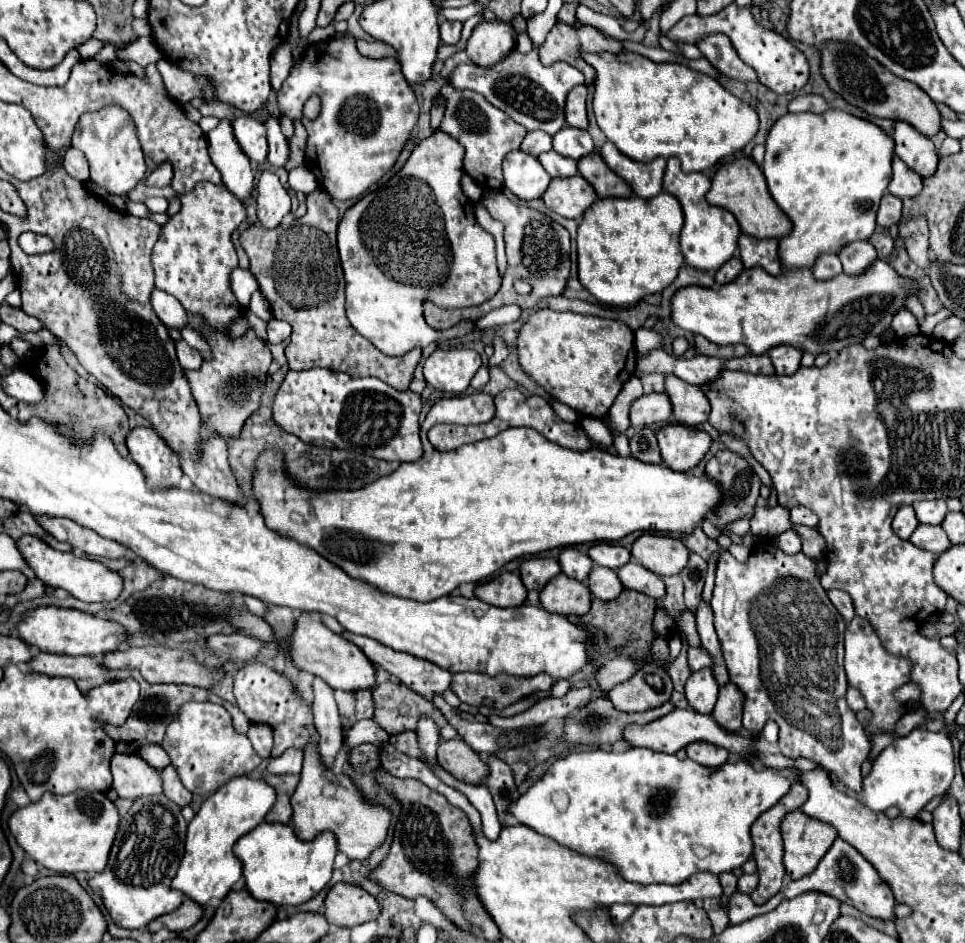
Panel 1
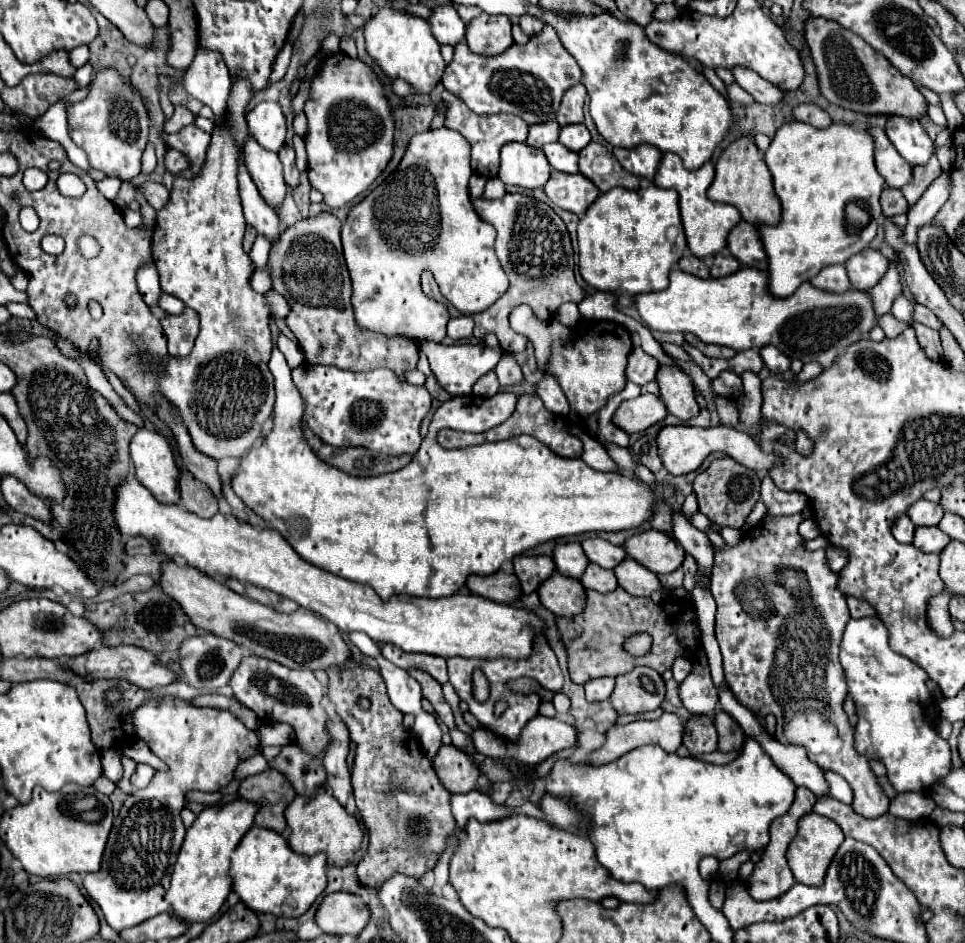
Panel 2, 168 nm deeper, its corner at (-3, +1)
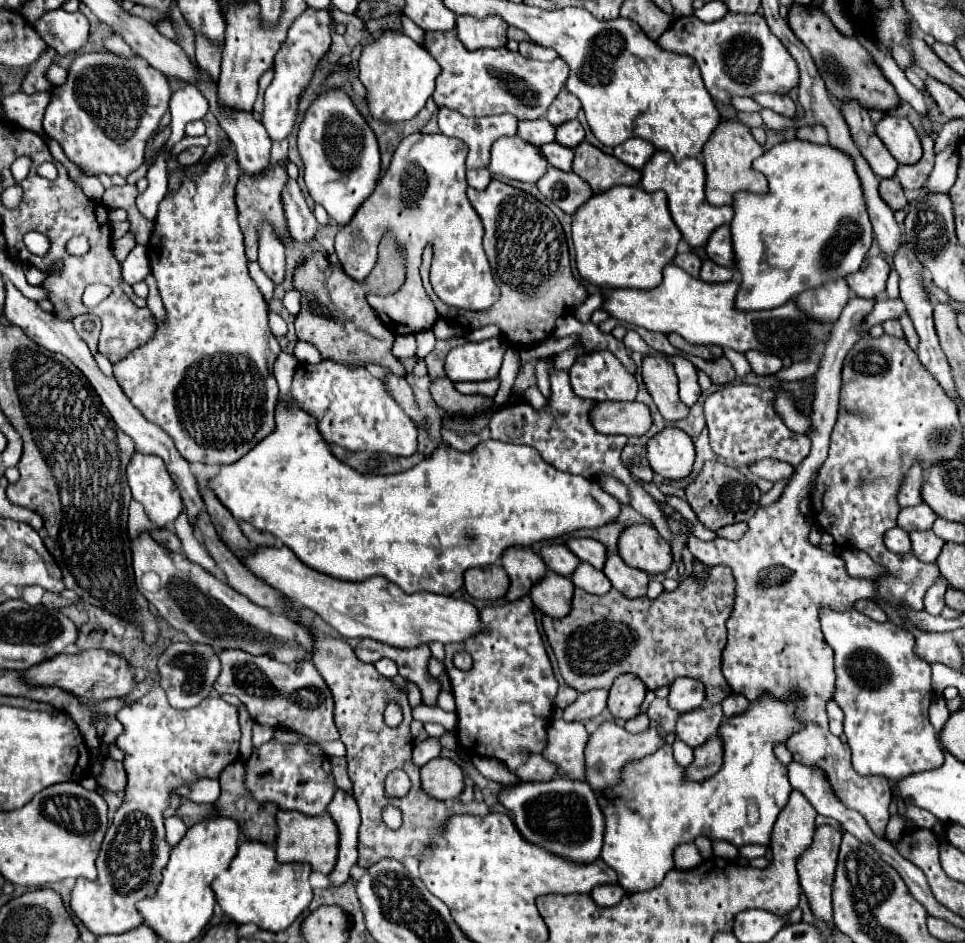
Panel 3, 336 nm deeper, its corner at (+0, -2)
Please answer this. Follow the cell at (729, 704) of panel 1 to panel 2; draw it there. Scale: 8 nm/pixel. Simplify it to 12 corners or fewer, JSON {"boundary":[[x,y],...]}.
{"boundary":[[715,715],[717,751],[739,751],[745,735],[727,715]]}

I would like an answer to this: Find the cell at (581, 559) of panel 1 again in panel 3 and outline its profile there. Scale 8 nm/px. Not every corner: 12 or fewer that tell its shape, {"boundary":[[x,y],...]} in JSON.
{"boundary":[[564,544],[542,548],[546,566],[572,576],[580,560]]}

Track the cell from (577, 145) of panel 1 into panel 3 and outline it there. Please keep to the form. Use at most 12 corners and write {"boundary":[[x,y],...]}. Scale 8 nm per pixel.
{"boundary":[[578,120],[556,128],[556,142],[576,148],[584,140]]}

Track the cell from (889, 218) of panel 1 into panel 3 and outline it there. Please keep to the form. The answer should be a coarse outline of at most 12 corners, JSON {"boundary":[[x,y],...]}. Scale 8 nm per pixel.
{"boundary":[[896,180],[880,182],[880,196],[892,210],[908,204]]}

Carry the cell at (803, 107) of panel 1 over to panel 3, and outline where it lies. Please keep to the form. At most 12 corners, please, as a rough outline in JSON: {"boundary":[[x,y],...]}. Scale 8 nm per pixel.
{"boundary":[[824,126],[798,128],[800,140],[828,142]]}

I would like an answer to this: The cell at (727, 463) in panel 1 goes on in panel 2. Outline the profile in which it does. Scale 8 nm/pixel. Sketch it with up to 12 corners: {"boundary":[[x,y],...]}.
{"boundary":[[731,457],[697,475],[699,511],[741,529],[761,479]]}

